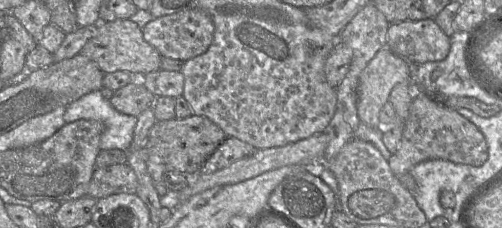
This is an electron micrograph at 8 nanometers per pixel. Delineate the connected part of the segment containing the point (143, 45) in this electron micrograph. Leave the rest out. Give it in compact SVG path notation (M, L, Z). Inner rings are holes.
M117 19L111 22L100 22L98 33L82 48L80 54L94 61L106 73L127 71L135 77L143 76L159 69L181 71L185 61L163 57L143 38L142 29L130 19Z

